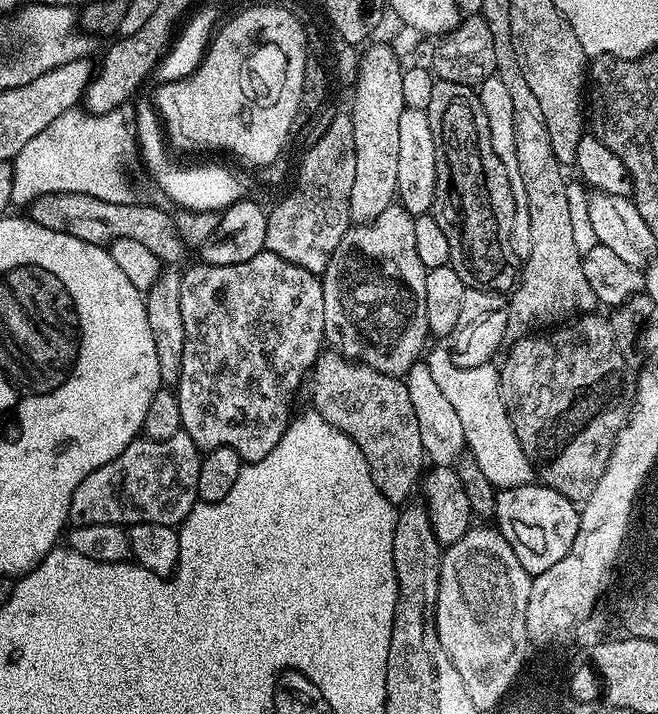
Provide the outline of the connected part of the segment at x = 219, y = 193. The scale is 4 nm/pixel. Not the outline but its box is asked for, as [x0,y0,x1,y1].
[132,96,245,212]

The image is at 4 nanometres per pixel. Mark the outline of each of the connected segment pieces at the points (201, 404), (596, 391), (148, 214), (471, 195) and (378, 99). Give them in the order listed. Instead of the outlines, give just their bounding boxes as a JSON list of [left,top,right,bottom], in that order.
[[174,250,326,462],[500,314,630,502],[30,193,186,266],[426,79,522,293],[350,43,404,224]]

